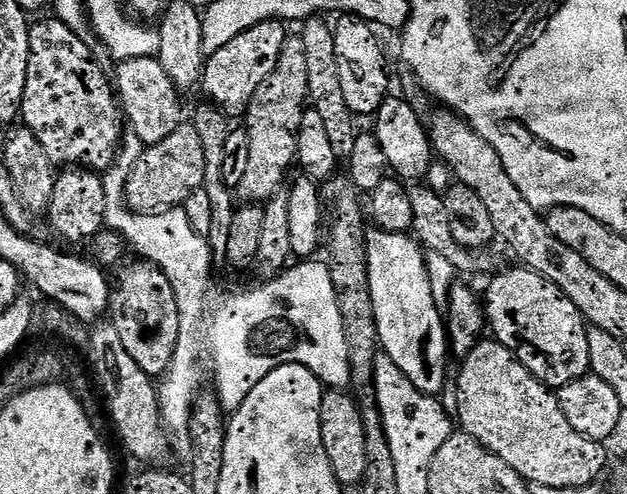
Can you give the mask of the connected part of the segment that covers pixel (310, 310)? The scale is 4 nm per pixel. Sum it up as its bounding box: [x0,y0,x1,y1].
[106,187,350,453]

